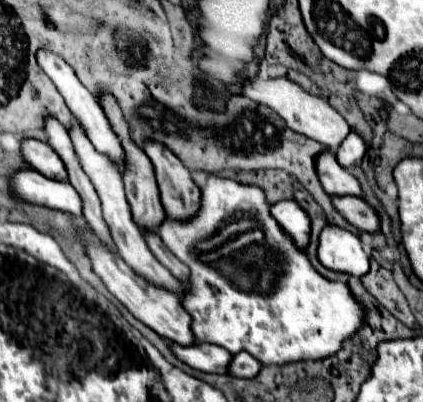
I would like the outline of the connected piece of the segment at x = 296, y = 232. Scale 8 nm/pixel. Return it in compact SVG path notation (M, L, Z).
M296 200L276 202L272 206L272 216L278 224L292 236L298 248L306 248L310 240L310 216Z

